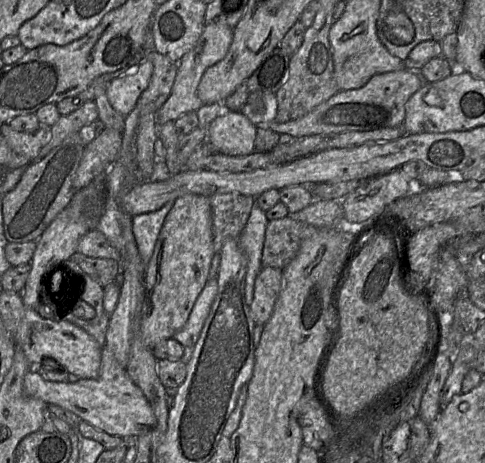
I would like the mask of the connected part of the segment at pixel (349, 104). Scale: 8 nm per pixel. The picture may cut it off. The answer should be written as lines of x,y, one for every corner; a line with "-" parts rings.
401,69
375,74
361,88
338,91
301,118
279,123
260,124
258,128
271,129
278,134
289,134
294,138
317,134
339,134
348,131
368,131
384,127
403,125
406,103
422,88
423,83
416,71

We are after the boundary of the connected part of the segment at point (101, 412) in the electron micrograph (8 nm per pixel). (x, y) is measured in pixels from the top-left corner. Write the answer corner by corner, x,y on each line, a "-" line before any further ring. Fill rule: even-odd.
107,347
102,348
98,378
81,378
75,383
47,381
31,367
24,376
23,392
29,397
41,399
47,405
54,404
69,410
81,420
112,436
136,439
156,425
155,415
142,390
132,381
126,368
117,362

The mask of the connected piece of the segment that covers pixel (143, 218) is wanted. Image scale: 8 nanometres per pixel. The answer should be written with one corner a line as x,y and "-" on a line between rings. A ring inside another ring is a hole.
168,201
156,211
132,216
132,231
145,270
153,254
165,218
173,204
174,201

